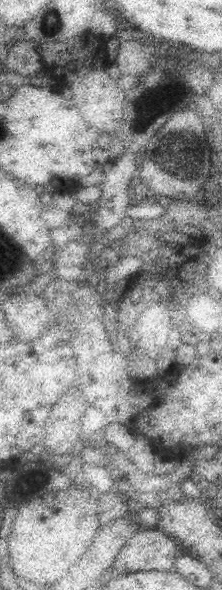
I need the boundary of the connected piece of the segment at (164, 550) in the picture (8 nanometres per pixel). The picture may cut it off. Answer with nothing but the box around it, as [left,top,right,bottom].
[110,525,178,573]

